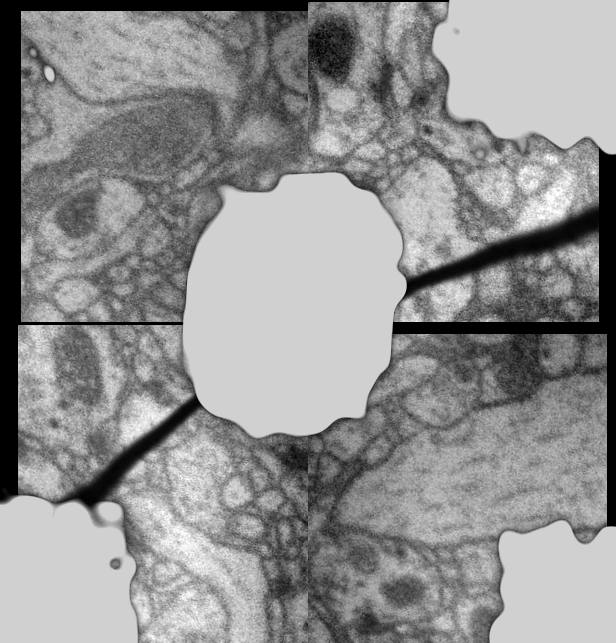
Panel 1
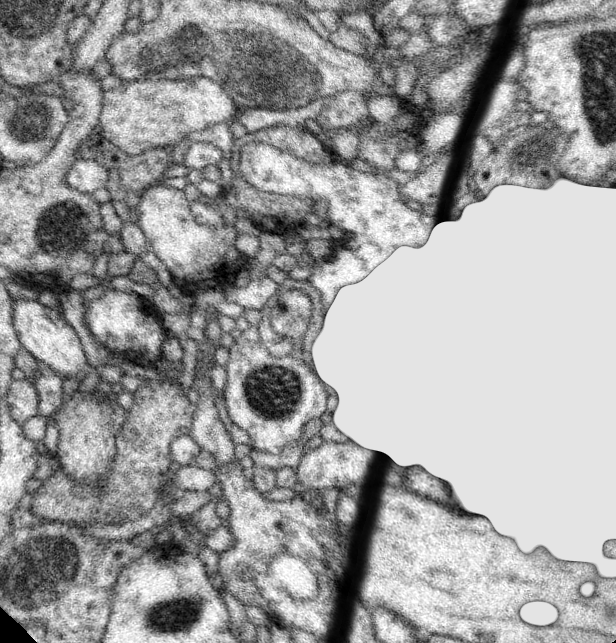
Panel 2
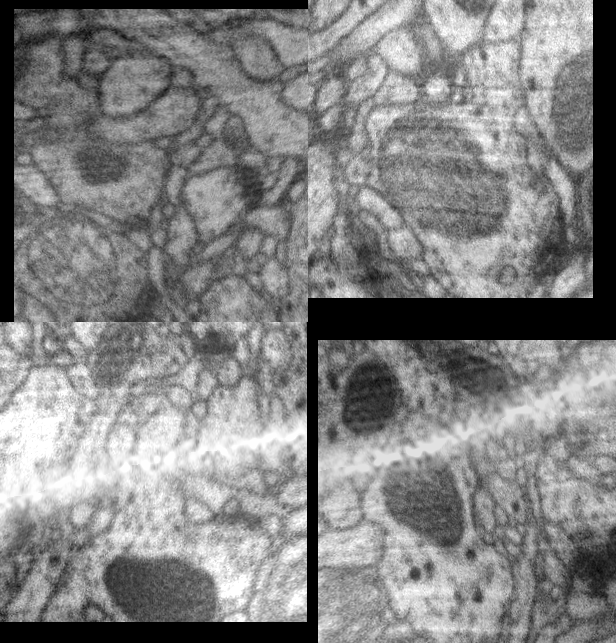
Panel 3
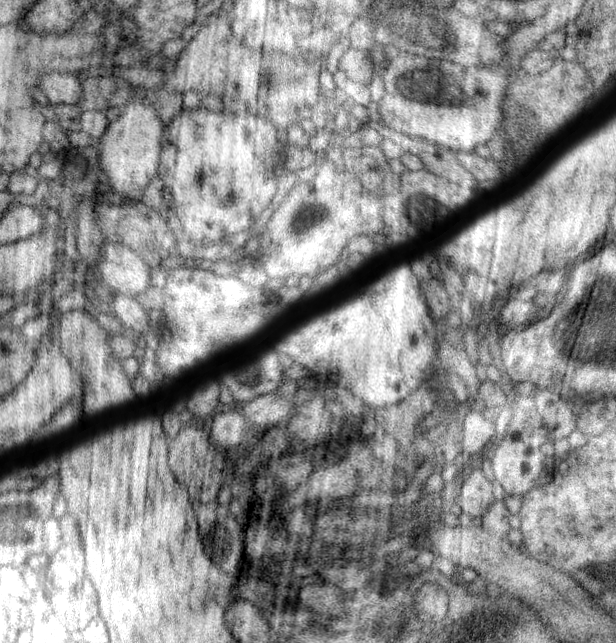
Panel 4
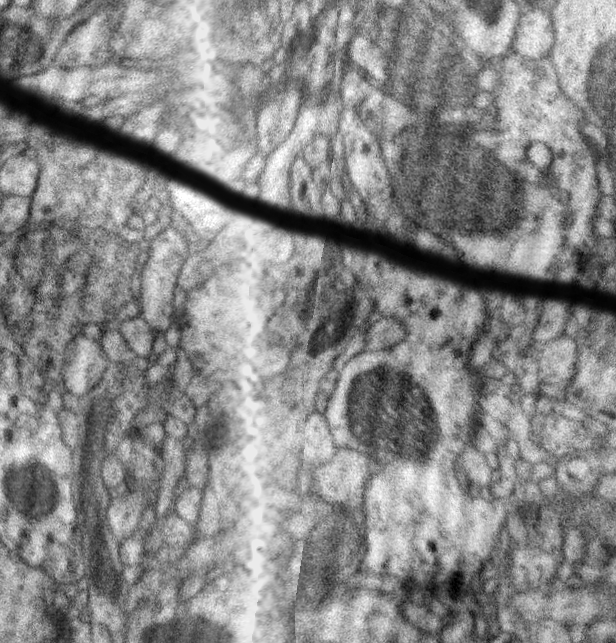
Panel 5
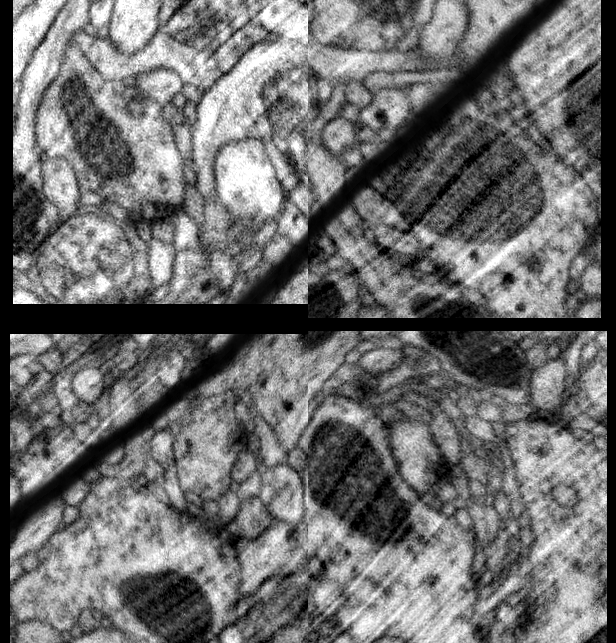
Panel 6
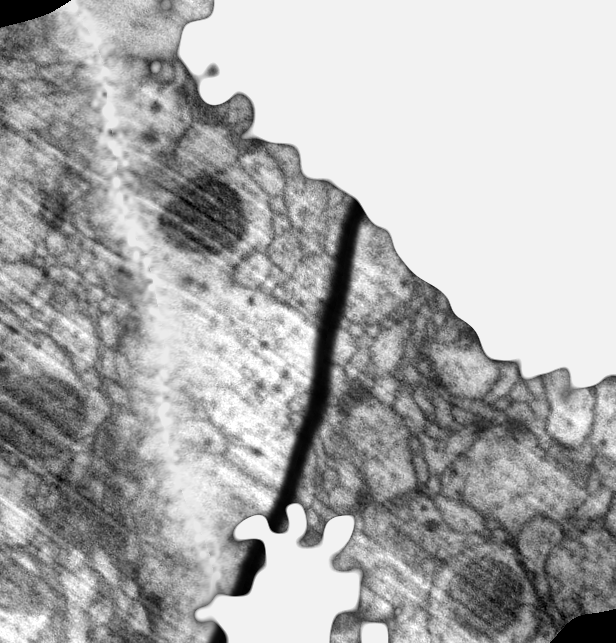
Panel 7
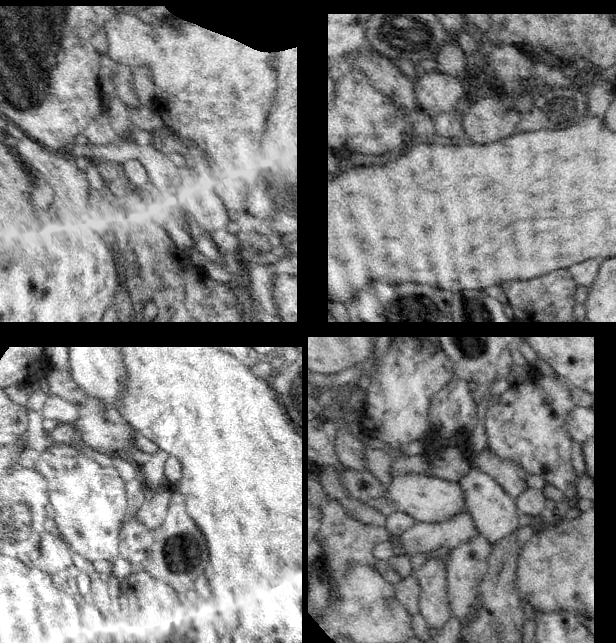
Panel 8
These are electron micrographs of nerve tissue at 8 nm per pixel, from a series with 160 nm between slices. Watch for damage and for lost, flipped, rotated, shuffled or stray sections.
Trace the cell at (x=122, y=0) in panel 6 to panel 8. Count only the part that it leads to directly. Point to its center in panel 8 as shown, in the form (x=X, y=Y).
(x=428, y=498)

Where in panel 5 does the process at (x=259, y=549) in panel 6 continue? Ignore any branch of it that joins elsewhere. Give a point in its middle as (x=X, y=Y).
(x=341, y=482)

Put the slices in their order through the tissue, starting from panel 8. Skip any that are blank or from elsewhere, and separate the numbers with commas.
8, 4, 1, 2, 7, 5, 3, 6

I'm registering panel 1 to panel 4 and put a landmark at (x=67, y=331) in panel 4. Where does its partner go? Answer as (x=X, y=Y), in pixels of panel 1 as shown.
(x=300, y=557)

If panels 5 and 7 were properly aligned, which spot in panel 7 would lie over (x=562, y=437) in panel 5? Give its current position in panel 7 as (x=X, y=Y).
(x=39, y=292)

